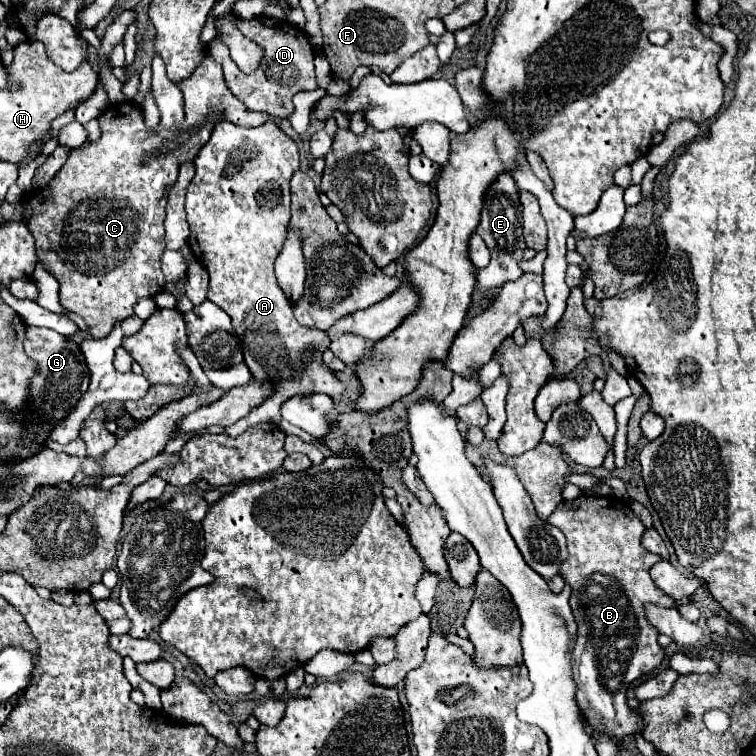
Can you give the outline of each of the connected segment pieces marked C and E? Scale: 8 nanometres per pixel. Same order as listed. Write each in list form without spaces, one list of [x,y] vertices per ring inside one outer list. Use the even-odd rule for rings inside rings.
[[[206,55],[206,59],[202,61],[202,65],[198,65],[198,69],[192,73],[192,77],[184,79],[182,83],[178,83],[178,87],[182,89],[184,93],[184,113],[186,113],[186,119],[180,127],[170,127],[170,129],[156,129],[156,131],[148,131],[146,125],[144,125],[144,117],[142,117],[142,111],[134,105],[134,103],[118,103],[118,105],[110,105],[102,115],[100,115],[100,127],[102,127],[102,137],[94,143],[84,143],[82,147],[78,149],[72,149],[66,163],[62,165],[62,169],[54,175],[54,179],[48,183],[48,187],[44,189],[36,189],[36,191],[28,191],[26,197],[22,197],[22,205],[24,205],[24,223],[28,225],[30,233],[34,235],[36,239],[36,253],[38,253],[38,259],[42,261],[42,265],[58,279],[60,283],[60,303],[72,311],[72,313],[78,313],[86,325],[90,327],[88,331],[80,331],[76,335],[72,335],[70,339],[74,339],[76,343],[80,343],[82,339],[86,337],[92,337],[92,339],[102,339],[110,335],[110,331],[114,329],[116,321],[122,321],[126,317],[132,315],[132,305],[140,299],[140,297],[154,297],[158,291],[164,289],[164,275],[160,271],[160,257],[162,257],[162,251],[164,251],[164,219],[166,219],[166,193],[168,193],[168,187],[174,185],[174,179],[178,177],[178,167],[182,161],[190,161],[198,155],[198,151],[202,149],[202,145],[208,143],[210,139],[210,133],[212,129],[228,119],[236,125],[242,125],[242,127],[258,127],[262,123],[266,123],[270,119],[270,115],[262,113],[262,111],[248,111],[234,95],[230,95],[230,89],[226,87],[224,83],[224,77],[222,77],[222,67],[210,57]]]
[[[500,173],[496,181],[488,187],[484,195],[484,207],[480,213],[480,223],[476,233],[486,241],[490,249],[490,263],[484,269],[476,271],[476,283],[478,289],[486,295],[496,293],[496,289],[502,287],[506,281],[516,281],[522,275],[520,261],[524,259],[524,237],[522,237],[522,207],[520,207],[520,191],[512,179],[510,173]]]

